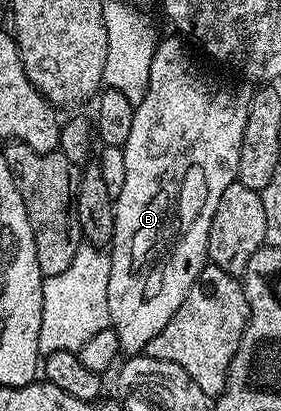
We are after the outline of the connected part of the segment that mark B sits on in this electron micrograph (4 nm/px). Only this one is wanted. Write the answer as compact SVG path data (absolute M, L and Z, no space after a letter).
M176 34L173 35L167 36L162 43L160 40L154 46L153 56L151 57L149 88L143 97L143 101L134 106L135 121L131 121L131 133L127 137L124 146L127 178L123 180L123 189L115 196L113 209L115 213L115 233L113 234L111 254L109 255L111 277L107 281L107 305L109 306L111 329L119 337L122 352L125 353L144 352L145 347L151 341L151 337L155 337L155 333L159 333L163 329L163 325L167 325L167 321L171 321L175 309L179 309L179 305L183 305L191 285L195 285L199 273L206 267L209 257L207 241L209 240L211 221L215 217L219 197L223 197L223 189L227 189L227 185L231 185L236 180L237 166L239 165L239 145L243 145L243 129L247 129L249 95L246 92L232 91L229 87L220 87L215 80L208 79L201 72L200 65L193 60L192 53L185 48L186 40Z

